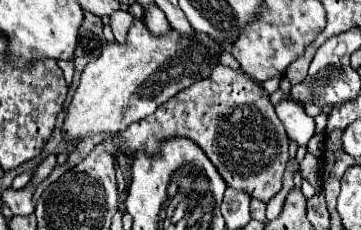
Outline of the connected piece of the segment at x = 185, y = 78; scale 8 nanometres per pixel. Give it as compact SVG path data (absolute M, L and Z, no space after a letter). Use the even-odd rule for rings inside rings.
M144 18L134 20L124 44L108 42L102 54L86 64L64 120L66 138L82 140L96 132L116 134L126 130L132 122L154 114L154 110L168 102L176 92L208 78L216 64L220 64L222 50L222 42L216 42L208 34L196 32L188 38L176 30L168 30L168 34L156 38L154 34L148 34Z

